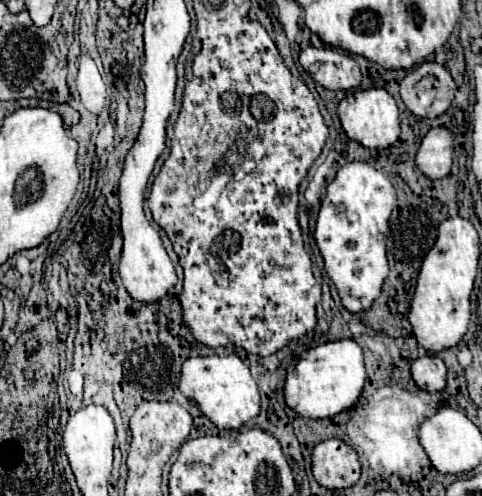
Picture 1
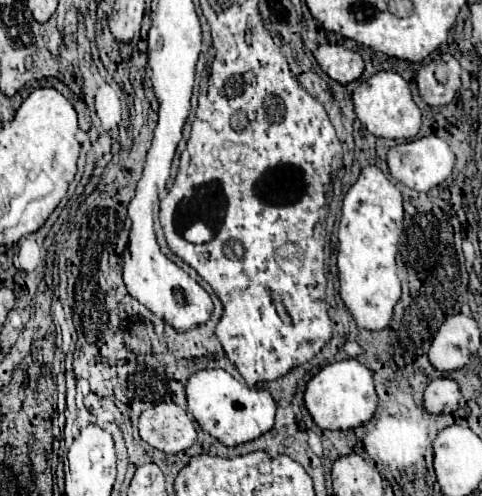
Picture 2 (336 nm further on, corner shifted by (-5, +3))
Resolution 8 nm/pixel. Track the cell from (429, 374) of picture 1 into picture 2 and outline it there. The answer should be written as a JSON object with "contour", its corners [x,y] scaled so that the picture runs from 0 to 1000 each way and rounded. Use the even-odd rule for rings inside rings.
{"contour":[[[907,760],[882,784],[882,825],[890,833],[940,833],[952,808],[952,776],[936,760]]]}

